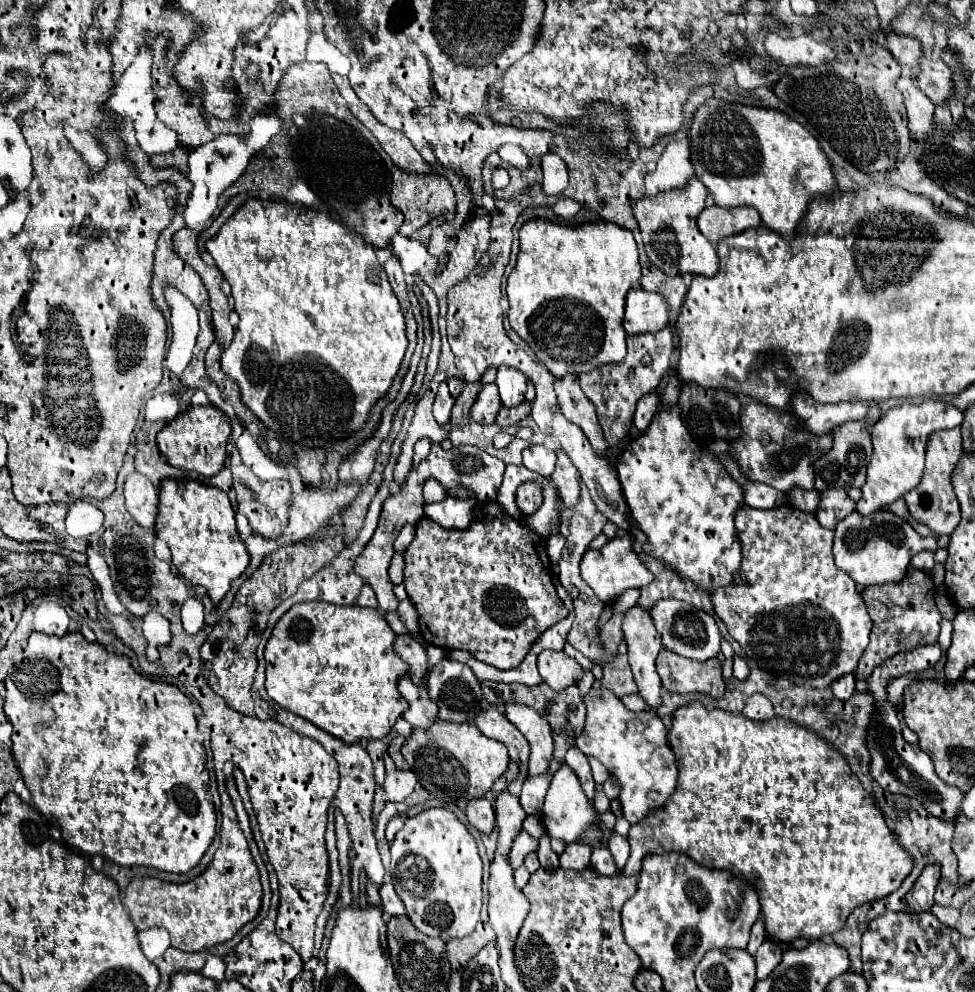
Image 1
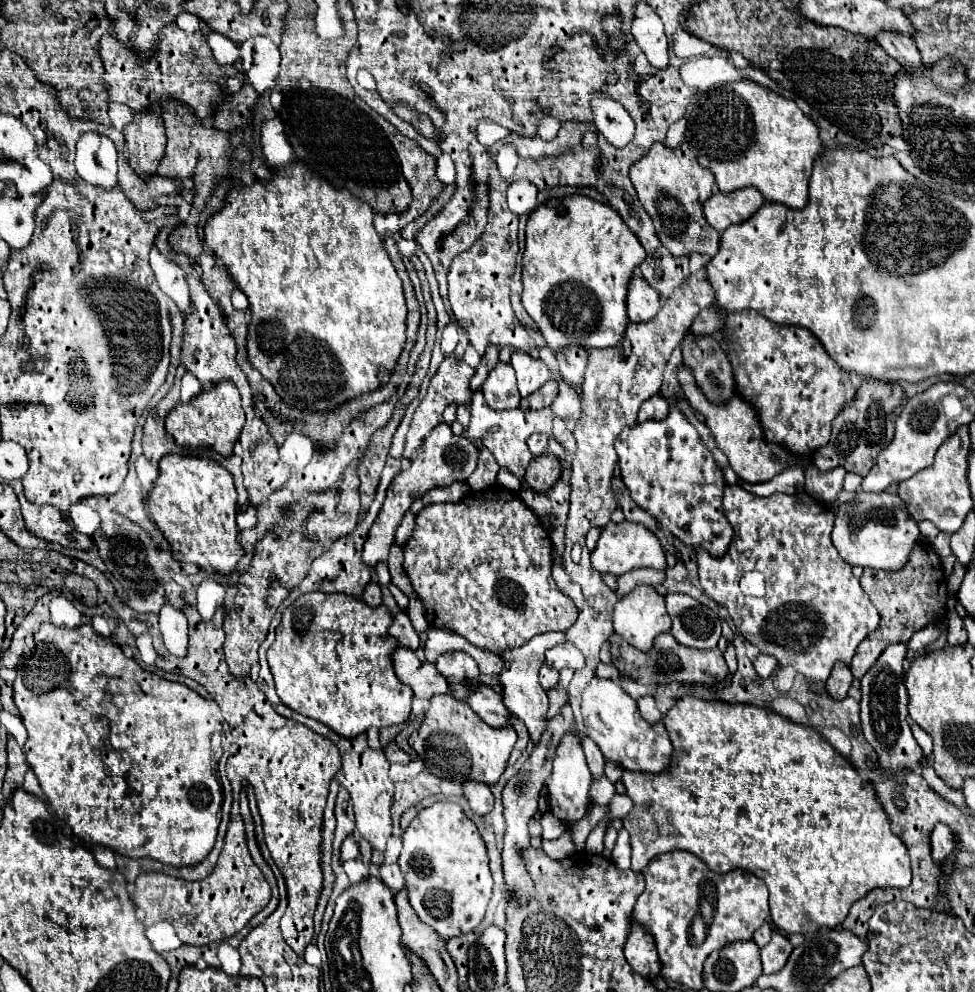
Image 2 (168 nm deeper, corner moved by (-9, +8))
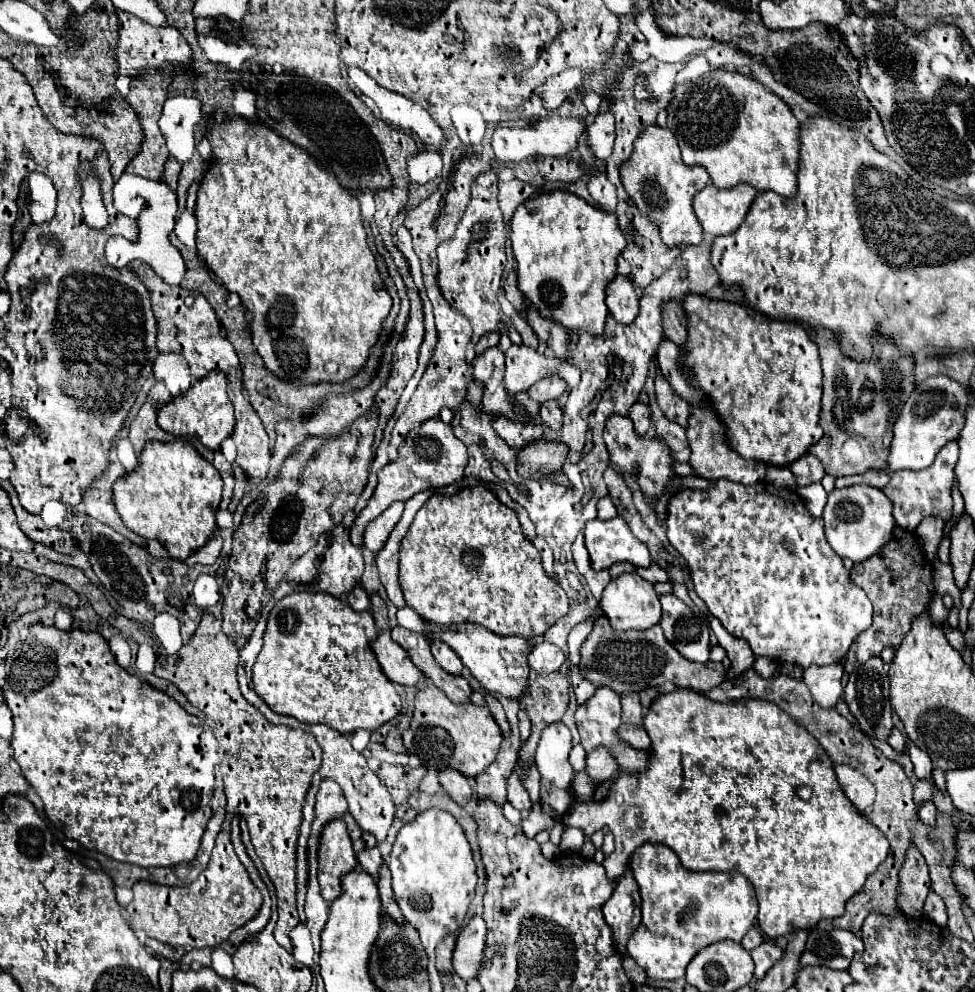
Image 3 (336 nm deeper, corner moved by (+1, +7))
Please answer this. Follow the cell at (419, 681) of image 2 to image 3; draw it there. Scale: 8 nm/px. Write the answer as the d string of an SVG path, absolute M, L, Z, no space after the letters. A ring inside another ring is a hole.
M382 632L372 644L372 650L382 666L382 672L400 686L420 686L426 678L410 660L410 654L390 638L390 632Z

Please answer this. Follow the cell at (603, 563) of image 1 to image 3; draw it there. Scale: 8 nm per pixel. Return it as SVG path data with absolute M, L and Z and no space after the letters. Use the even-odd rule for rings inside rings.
M616 516L612 520L592 520L584 528L586 550L594 570L608 570L616 562L630 562L634 566L650 566L652 558L644 542L640 542L628 528L626 520Z

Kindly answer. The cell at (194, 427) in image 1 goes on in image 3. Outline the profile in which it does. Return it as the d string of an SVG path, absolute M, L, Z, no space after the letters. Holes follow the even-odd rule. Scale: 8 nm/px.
M212 370L186 394L172 398L162 410L158 410L158 426L176 438L198 438L208 450L218 450L234 428L234 408L226 386L226 376L220 370Z

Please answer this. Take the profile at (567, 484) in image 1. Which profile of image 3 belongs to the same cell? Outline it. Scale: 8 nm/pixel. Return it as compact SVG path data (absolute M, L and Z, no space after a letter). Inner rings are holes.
M554 400L542 404L540 418L542 418L542 424L548 426L550 430L560 430L562 428L562 410L560 410L558 402L554 402Z

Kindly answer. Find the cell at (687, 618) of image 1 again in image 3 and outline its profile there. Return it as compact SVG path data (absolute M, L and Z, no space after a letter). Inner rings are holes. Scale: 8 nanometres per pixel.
M674 594L660 596L662 604L662 620L660 626L664 630L666 640L688 660L706 662L710 652L708 642L708 624L702 616L698 616L692 608L688 608Z

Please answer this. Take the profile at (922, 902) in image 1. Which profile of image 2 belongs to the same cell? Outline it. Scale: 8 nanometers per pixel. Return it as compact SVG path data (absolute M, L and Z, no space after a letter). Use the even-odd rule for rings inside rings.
M936 823L930 837L932 837L932 841L930 841L932 843L932 859L936 865L940 865L940 861L946 859L954 849L954 835L948 825Z

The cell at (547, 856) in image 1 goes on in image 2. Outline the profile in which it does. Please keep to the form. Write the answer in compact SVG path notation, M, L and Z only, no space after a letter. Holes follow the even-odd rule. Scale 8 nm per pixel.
M550 811L542 815L540 825L542 825L542 839L558 839L566 831L566 825L558 817L552 817Z

